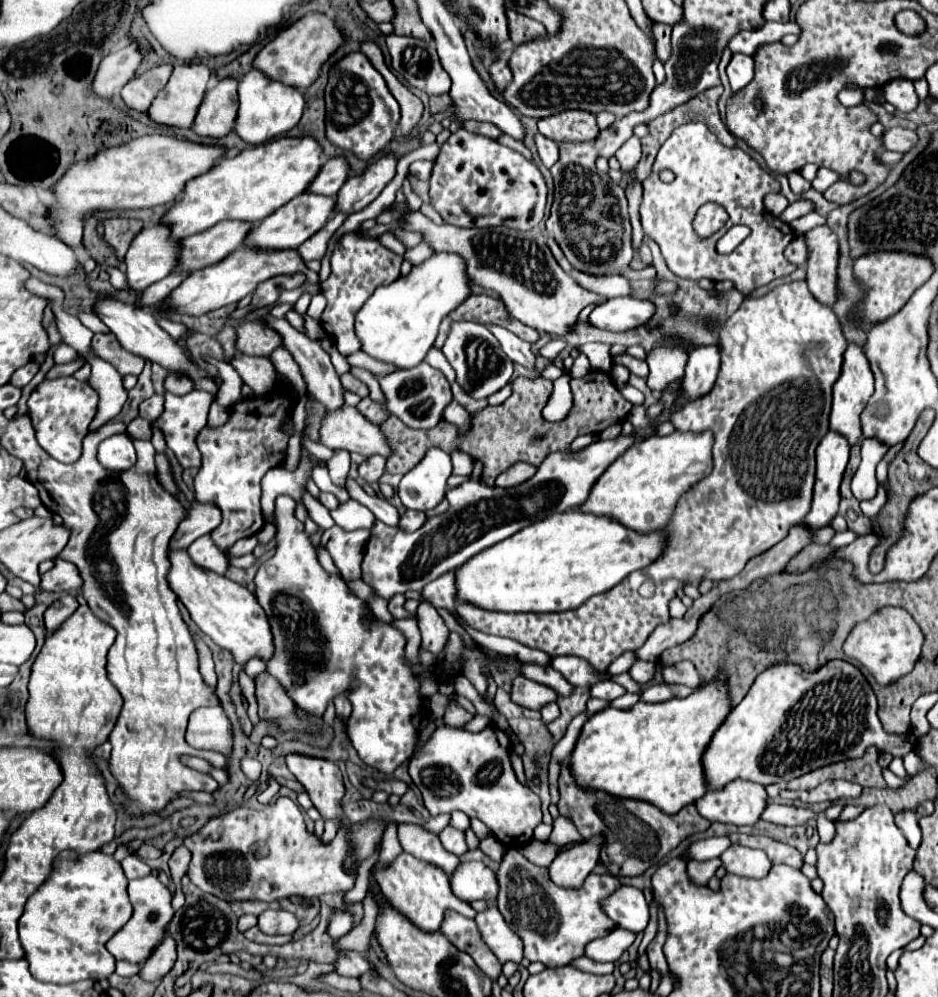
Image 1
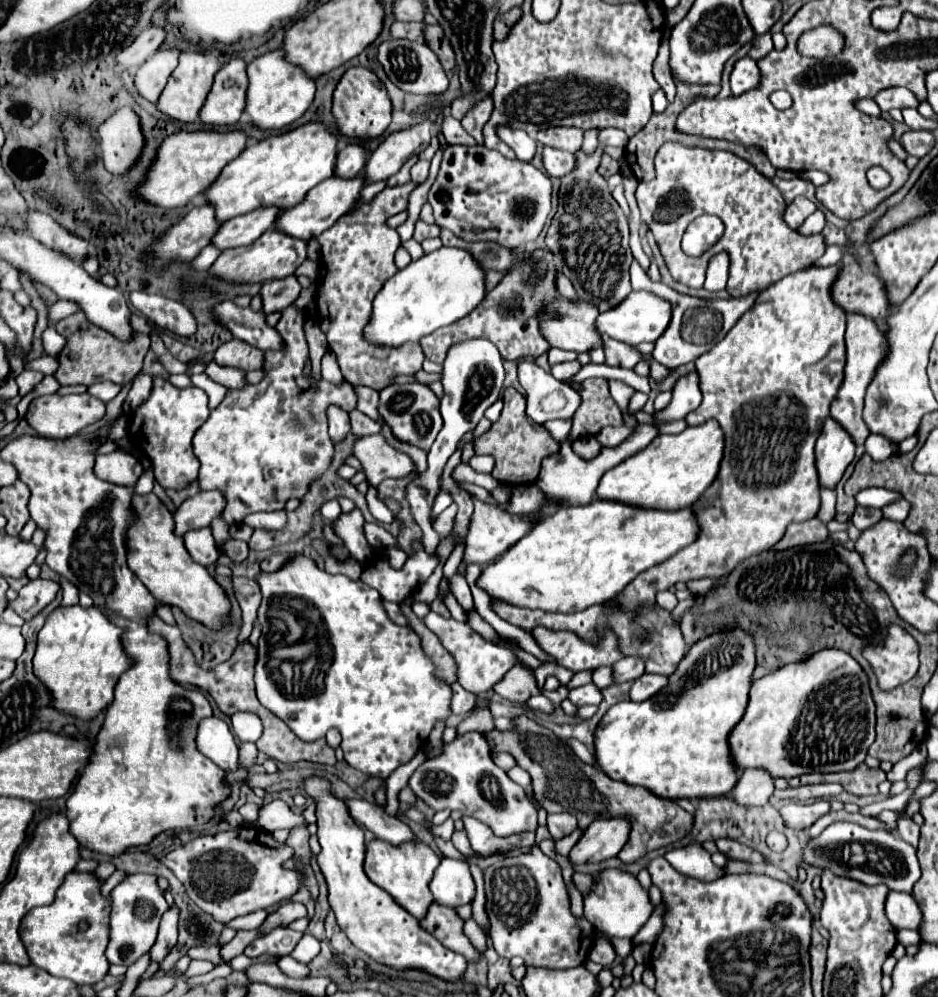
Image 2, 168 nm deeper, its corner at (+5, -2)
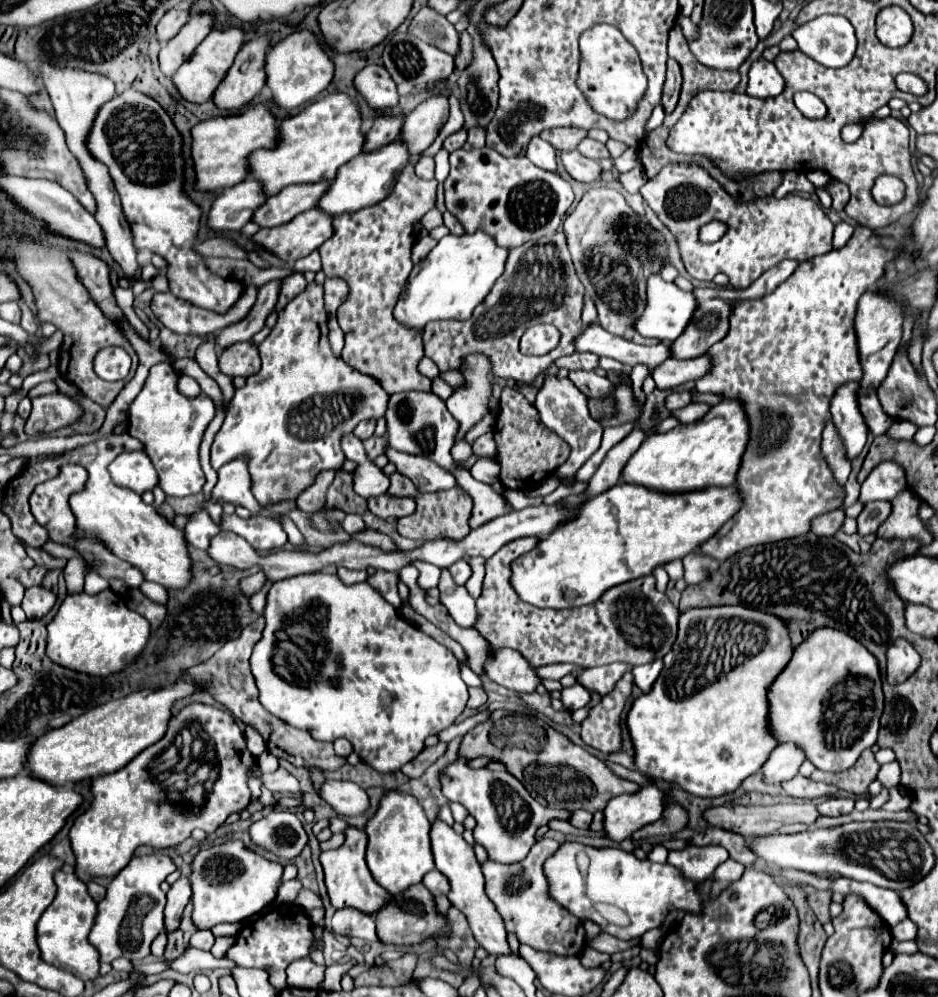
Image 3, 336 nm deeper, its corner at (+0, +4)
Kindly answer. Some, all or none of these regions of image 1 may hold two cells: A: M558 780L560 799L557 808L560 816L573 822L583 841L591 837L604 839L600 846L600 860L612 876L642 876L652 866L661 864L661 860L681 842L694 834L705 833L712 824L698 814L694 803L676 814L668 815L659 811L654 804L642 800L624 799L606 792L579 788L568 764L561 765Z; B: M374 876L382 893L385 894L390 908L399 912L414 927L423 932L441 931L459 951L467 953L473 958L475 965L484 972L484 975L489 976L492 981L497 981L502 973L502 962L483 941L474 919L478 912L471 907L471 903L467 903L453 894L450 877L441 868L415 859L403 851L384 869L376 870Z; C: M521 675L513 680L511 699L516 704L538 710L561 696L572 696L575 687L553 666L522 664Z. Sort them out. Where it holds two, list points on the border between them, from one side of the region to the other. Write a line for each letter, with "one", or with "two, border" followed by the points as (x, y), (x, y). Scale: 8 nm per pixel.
A: one
B: two, border (473, 918), (449, 910), (443, 916), (440, 930)
C: two, border (521, 675), (536, 682), (546, 684), (560, 696)

